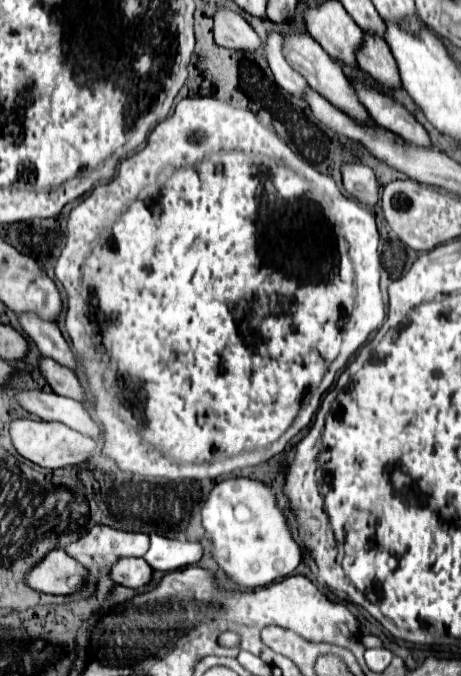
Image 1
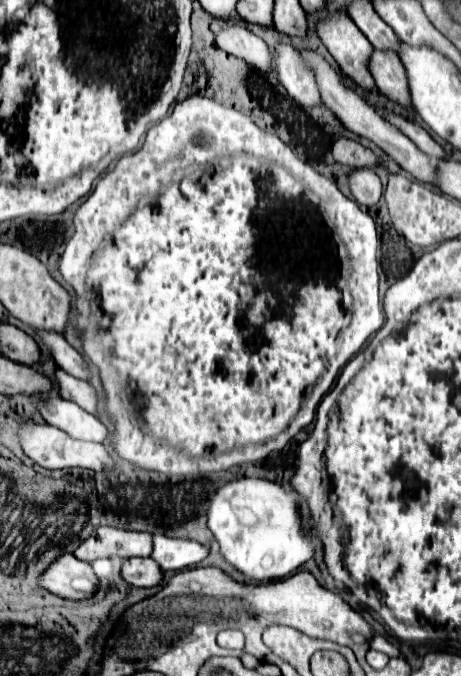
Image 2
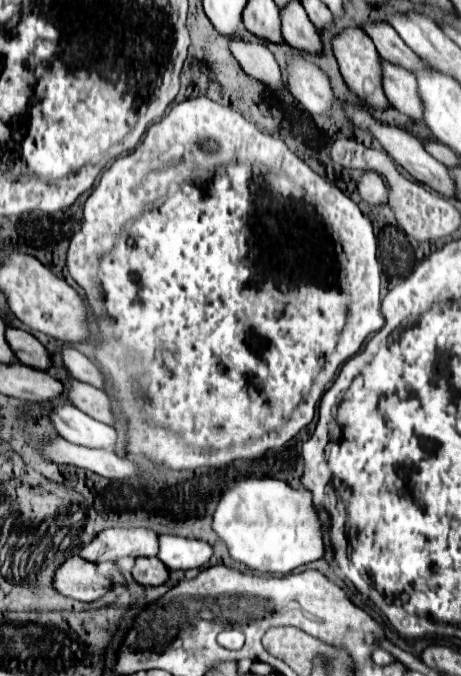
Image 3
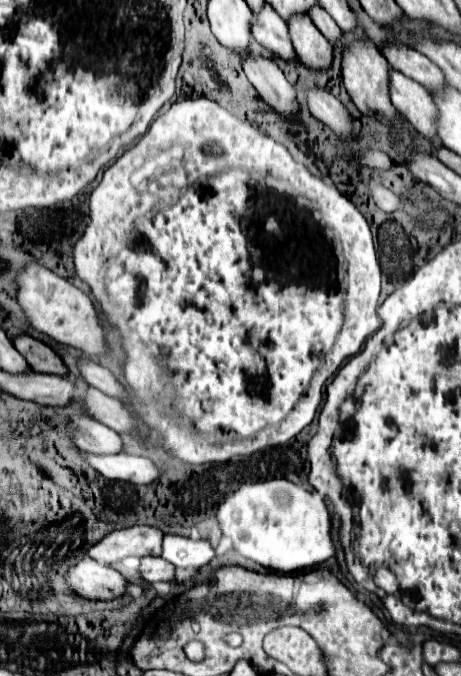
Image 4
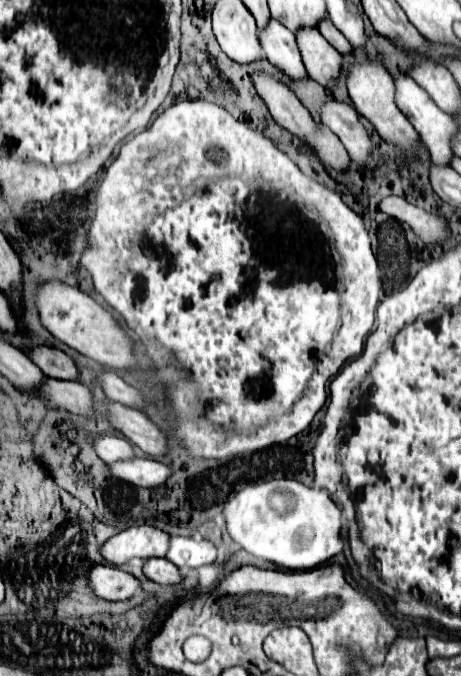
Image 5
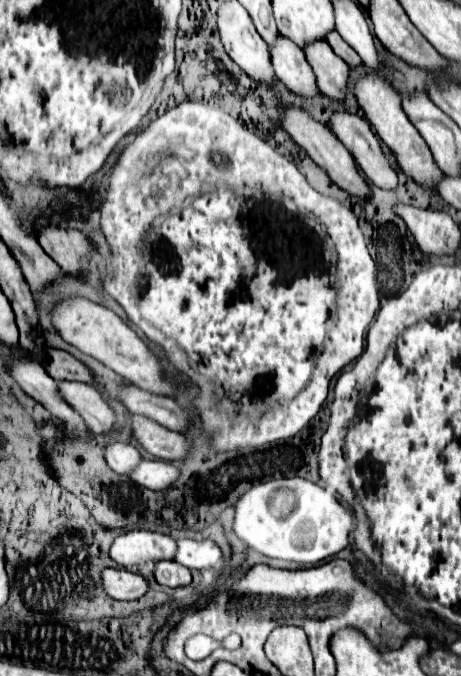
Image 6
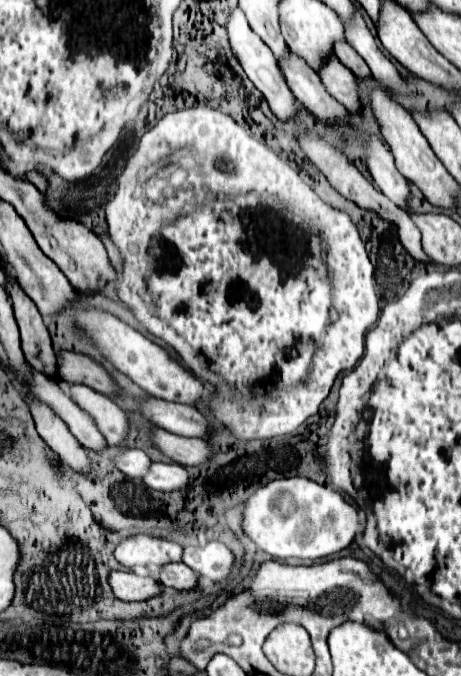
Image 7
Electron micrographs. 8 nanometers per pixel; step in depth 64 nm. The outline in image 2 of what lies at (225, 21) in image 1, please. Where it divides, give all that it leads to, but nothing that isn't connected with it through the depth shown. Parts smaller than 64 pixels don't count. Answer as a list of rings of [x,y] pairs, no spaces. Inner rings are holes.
[[[232,20],[232,24],[224,24],[222,32],[216,38],[216,44],[228,54],[252,66],[254,70],[262,74],[272,72],[272,52],[262,38],[246,30],[246,24],[242,20]]]

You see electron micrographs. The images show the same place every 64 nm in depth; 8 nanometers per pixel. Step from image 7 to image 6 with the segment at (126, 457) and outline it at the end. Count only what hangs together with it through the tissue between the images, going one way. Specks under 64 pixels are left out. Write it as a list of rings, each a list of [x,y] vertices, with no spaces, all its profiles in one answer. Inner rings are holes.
[[[116,442],[116,444],[110,444],[106,448],[106,462],[108,462],[108,466],[114,472],[128,474],[128,472],[132,472],[142,462],[142,454],[132,444]]]

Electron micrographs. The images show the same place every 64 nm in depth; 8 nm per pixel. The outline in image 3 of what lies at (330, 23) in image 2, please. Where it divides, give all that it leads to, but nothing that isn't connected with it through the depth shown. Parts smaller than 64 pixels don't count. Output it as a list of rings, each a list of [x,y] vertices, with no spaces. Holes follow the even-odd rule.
[[[348,28],[332,40],[332,46],[334,46],[334,56],[340,64],[342,78],[346,82],[346,86],[358,96],[362,106],[372,106],[372,108],[380,108],[380,110],[390,108],[390,102],[386,100],[384,88],[382,88],[382,58],[378,54],[376,46],[372,44],[372,38],[366,36],[364,30]]]

